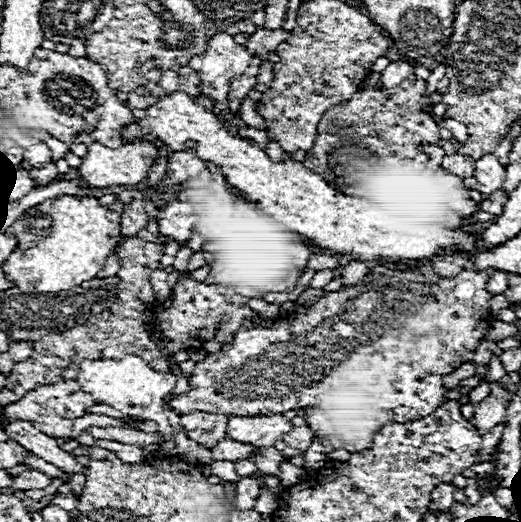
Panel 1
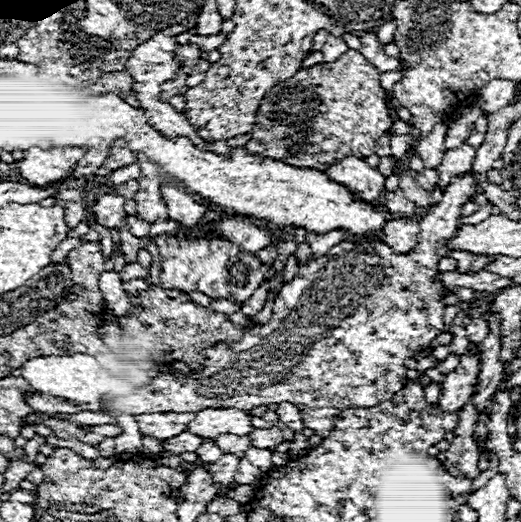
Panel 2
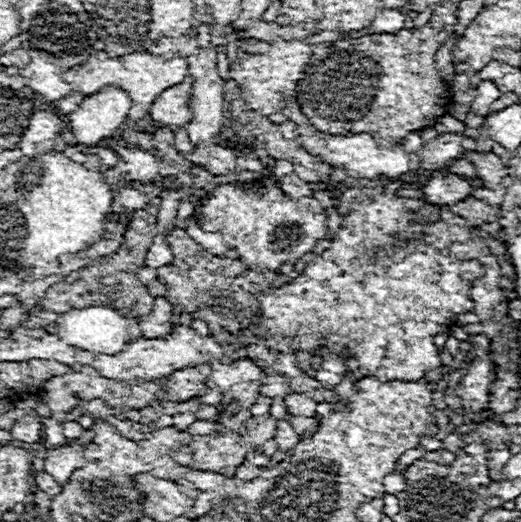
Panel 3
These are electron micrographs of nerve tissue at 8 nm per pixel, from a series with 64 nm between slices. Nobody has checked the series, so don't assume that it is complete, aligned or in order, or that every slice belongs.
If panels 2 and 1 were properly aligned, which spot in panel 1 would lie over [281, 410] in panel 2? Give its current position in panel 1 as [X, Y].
[312, 416]

